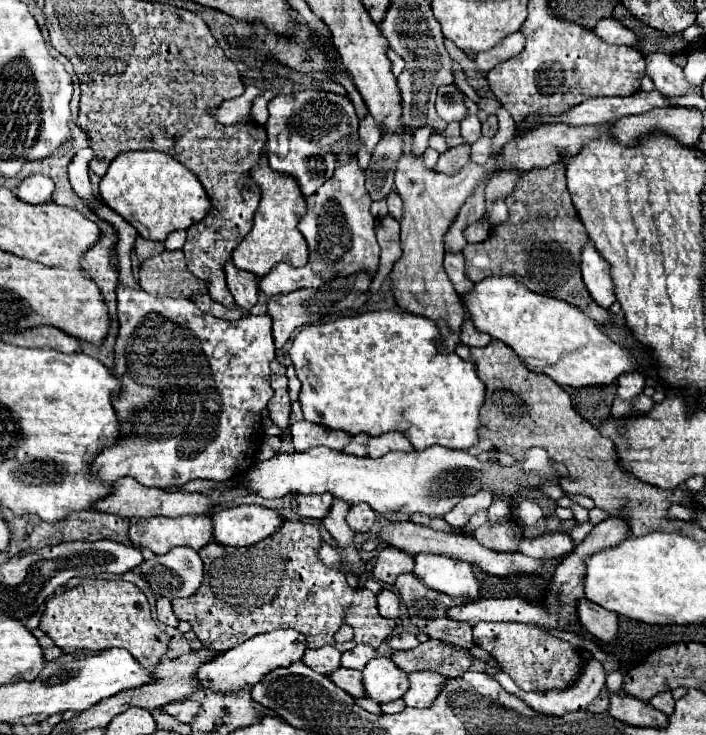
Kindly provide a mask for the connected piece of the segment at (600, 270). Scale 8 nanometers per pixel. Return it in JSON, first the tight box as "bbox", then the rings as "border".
{"bbox":[580,246,616,308],"border":[[[584,246],[580,260],[582,278],[590,296],[596,300],[596,304],[610,308],[616,302],[610,264],[600,256],[600,252],[594,246]]]}

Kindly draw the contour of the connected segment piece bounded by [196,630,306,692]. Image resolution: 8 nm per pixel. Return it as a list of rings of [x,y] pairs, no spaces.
[[[272,630],[268,634],[260,634],[254,636],[242,644],[238,644],[236,648],[230,648],[226,652],[222,652],[220,656],[216,656],[212,662],[206,662],[200,670],[198,670],[198,678],[202,680],[204,688],[210,688],[214,692],[236,692],[236,688],[240,690],[246,684],[256,684],[262,680],[264,674],[268,674],[274,668],[280,666],[288,666],[292,662],[302,660],[306,650],[306,638],[304,634],[296,632],[296,630]]]

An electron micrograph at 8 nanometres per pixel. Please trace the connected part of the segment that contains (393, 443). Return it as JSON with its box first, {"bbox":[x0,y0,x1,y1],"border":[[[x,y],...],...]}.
{"bbox":[368,432,412,458],"border":[[[388,432],[376,438],[370,438],[368,442],[368,458],[380,458],[388,452],[412,452],[412,444],[408,438],[400,432]]]}

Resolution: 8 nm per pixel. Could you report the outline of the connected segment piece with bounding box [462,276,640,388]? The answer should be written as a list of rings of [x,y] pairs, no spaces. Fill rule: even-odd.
[[[510,276],[484,278],[462,300],[478,330],[508,344],[530,370],[548,374],[560,386],[612,384],[620,374],[640,368],[638,360],[612,342],[580,308],[552,296],[534,294]]]

